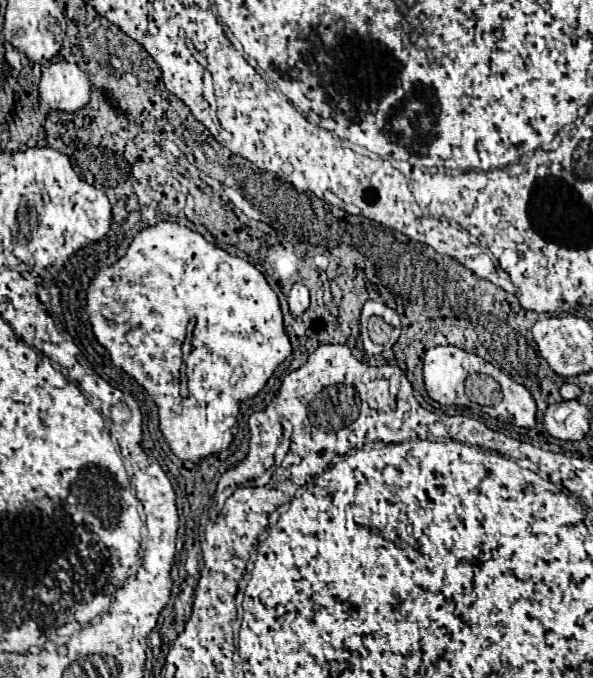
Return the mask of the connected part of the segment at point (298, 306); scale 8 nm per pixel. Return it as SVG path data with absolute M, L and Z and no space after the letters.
M294 283L294 287L292 287L290 293L288 293L290 313L292 313L294 317L300 317L300 315L308 309L308 303L310 303L308 289L306 289L302 283Z

